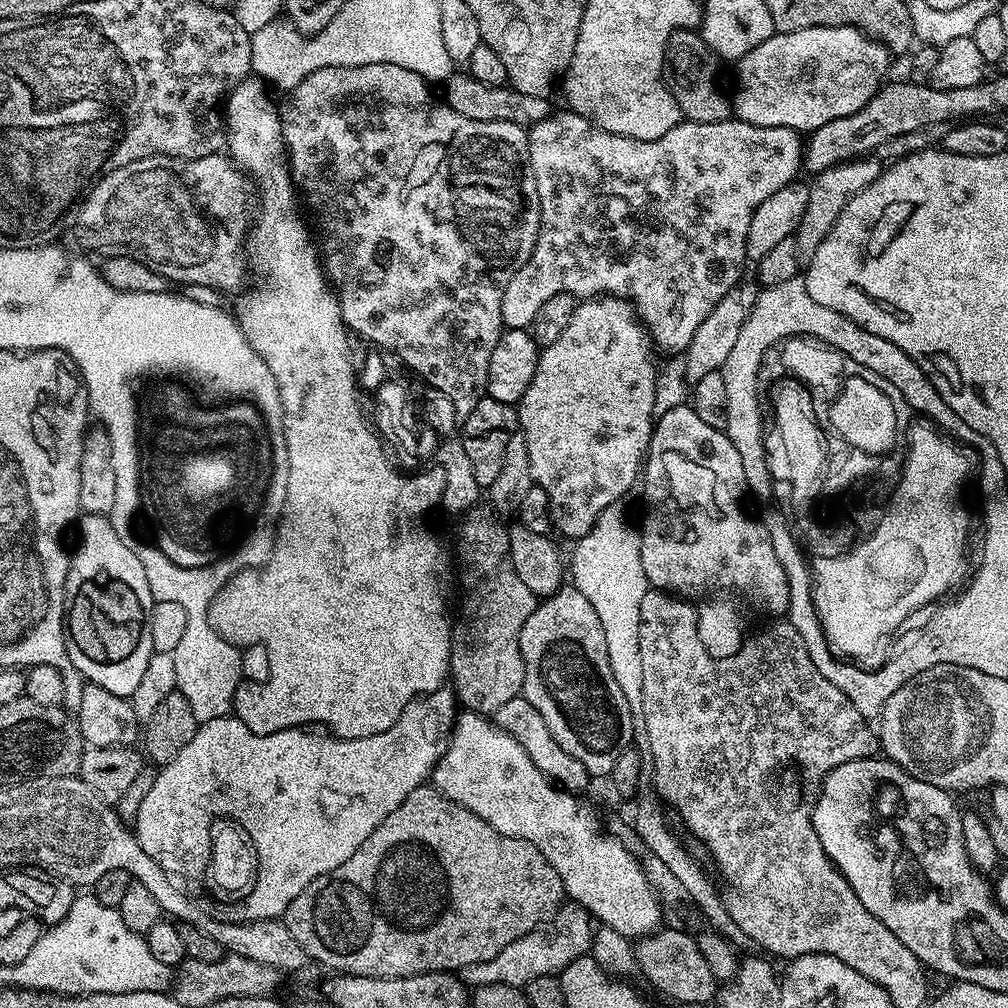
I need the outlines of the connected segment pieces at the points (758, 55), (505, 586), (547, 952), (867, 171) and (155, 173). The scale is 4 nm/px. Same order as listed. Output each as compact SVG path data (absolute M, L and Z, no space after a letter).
M818 26L817 28L807 28L806 30L794 30L793 32L776 32L762 46L754 46L750 54L746 54L735 65L736 68L736 93L731 93L730 99L735 115L741 120L750 122L754 126L782 126L792 128L801 134L810 134L818 130L818 126L826 126L826 122L834 122L834 118L846 118L846 114L854 114L874 98L874 94L885 83L884 75L888 72L888 59L890 53L887 48L878 40L861 32L859 28L852 26Z
M477 506L463 513L464 525L456 532L456 556L460 559L460 617L452 626L452 663L450 687L457 701L469 712L495 714L510 698L524 690L524 663L520 649L522 626L536 609L538 597L518 578L510 558L508 528L500 525L501 517L491 507Z
M565 902L556 911L551 922L543 924L541 928L535 928L530 934L522 934L522 938L510 942L506 950L494 954L490 962L474 962L474 966L466 966L462 970L462 979L472 988L495 984L523 988L524 985L534 982L534 978L556 976L563 972L566 966L570 966L570 962L591 953L593 931L592 915L579 904Z
M857 158L845 164L836 164L830 170L822 170L811 177L808 184L810 202L806 204L806 214L802 214L802 222L798 226L795 238L798 242L798 258L801 265L806 266L814 258L814 250L822 246L822 240L830 234L834 222L842 214L845 206L875 182L882 171L881 161L875 158Z
M224 154L193 160L151 156L130 162L102 177L84 197L72 228L75 247L85 248L80 249L85 253L97 252L100 258L138 258L138 262L150 266L150 270L162 274L173 285L197 284L200 288L239 293L245 287L244 254L246 258L246 237L250 232L248 184L250 188L249 177Z

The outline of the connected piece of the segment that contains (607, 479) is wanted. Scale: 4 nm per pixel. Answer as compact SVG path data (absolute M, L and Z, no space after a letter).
M601 296L599 298L588 298L583 302L577 303L576 309L574 310L574 318L570 318L570 323L566 326L566 330L562 330L562 335L560 335L555 342L550 342L550 346L546 346L542 349L540 357L538 358L538 370L534 370L534 379L530 381L529 388L526 389L526 394L522 394L520 403L518 405L518 415L520 417L519 431L524 433L526 438L526 450L530 454L530 470L532 471L532 479L534 481L535 487L546 490L546 498L550 498L550 510L552 511L552 526L553 529L558 533L561 532L569 542L575 542L580 540L586 534L590 534L590 530L598 522L602 510L606 510L606 506L623 501L625 499L624 495L631 490L632 487L637 487L638 481L642 476L642 469L646 463L646 457L648 455L648 447L652 441L652 429L654 427L654 421L658 416L658 407L656 408L656 360L652 357L652 352L654 353L654 345L651 336L648 335L648 329L644 327L640 322L640 317L636 315L635 308L632 307L631 303L627 300L620 300L617 296Z

